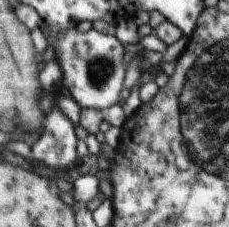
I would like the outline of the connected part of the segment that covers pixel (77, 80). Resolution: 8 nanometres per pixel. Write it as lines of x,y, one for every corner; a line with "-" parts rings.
41,21
39,29
46,38
46,44
54,49
54,59
62,74
60,86
68,90
70,97
79,107
104,111
116,105
124,81
124,69
122,69
124,49
114,36
104,35
94,29
80,32
73,28
63,33
48,29

